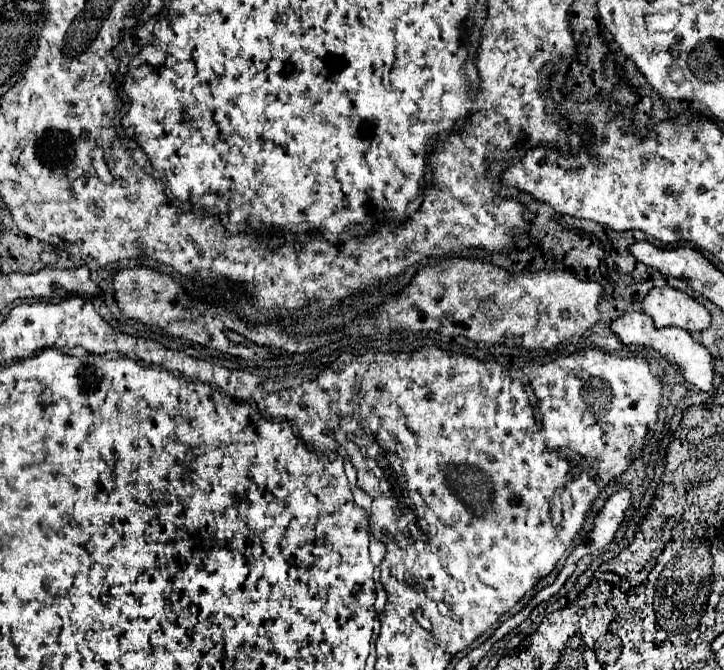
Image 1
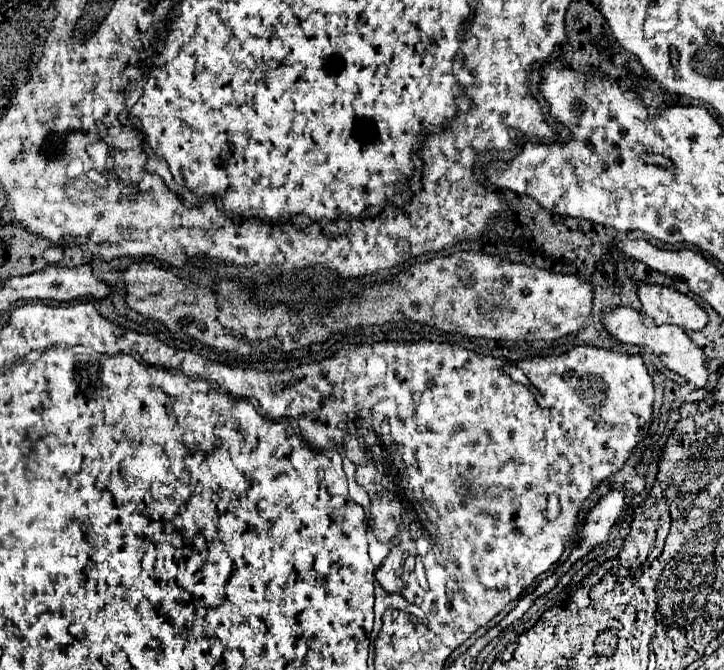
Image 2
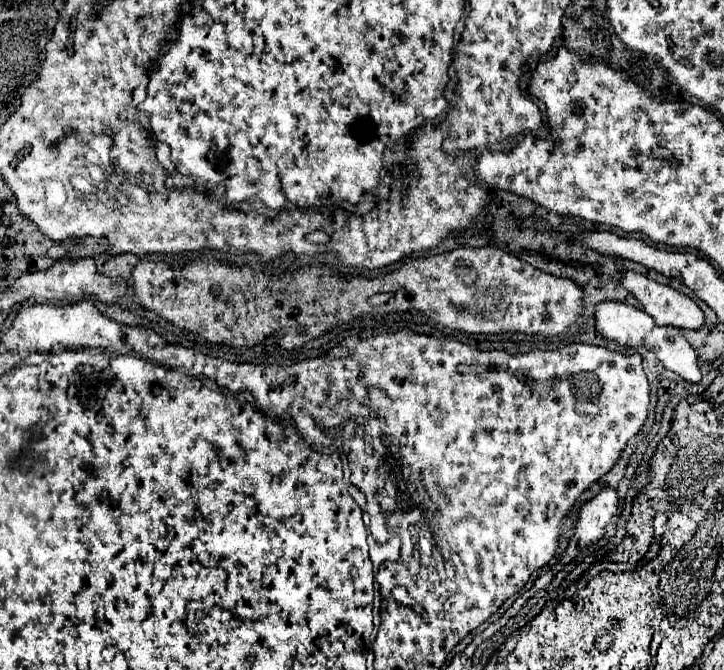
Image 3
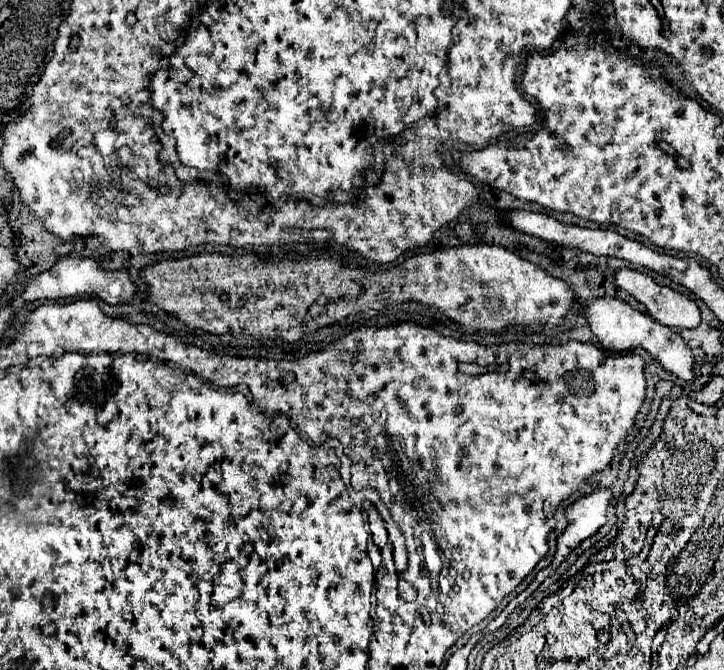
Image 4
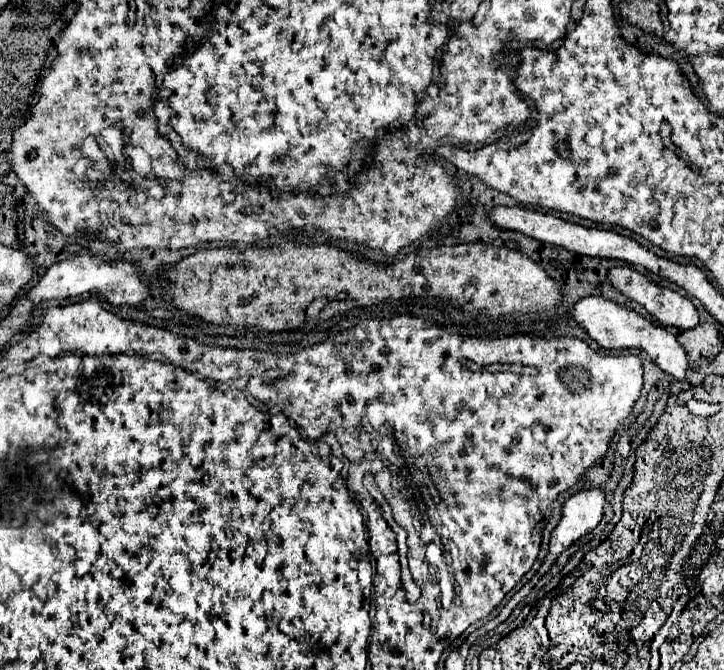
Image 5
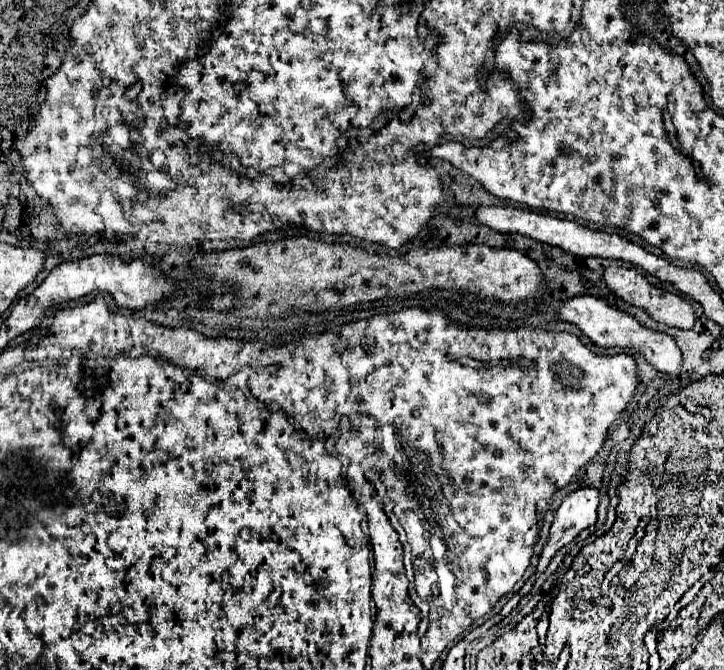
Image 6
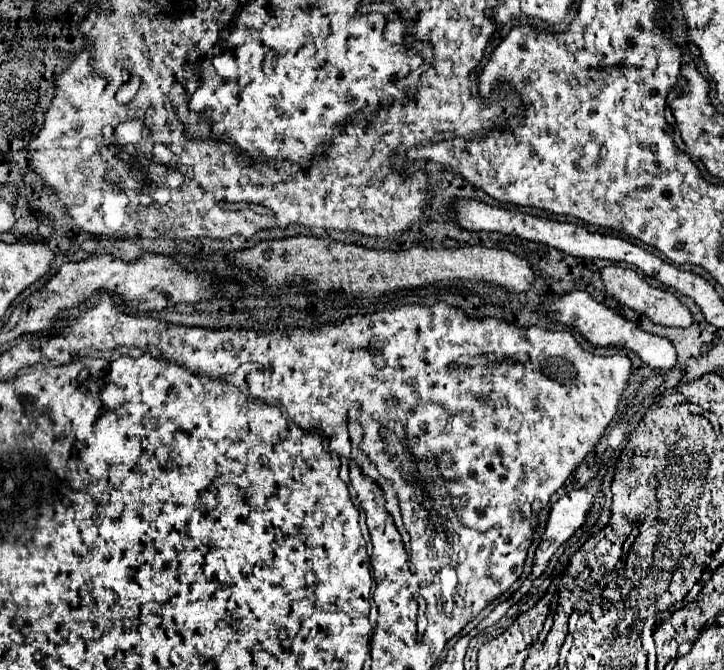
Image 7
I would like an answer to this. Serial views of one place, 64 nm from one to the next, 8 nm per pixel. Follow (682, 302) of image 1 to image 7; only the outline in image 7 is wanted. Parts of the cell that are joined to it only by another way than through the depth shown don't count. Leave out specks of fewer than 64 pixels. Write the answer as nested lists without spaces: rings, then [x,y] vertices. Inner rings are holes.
[[[606,266],[606,268],[600,270],[600,276],[602,276],[602,282],[606,286],[606,292],[612,298],[616,298],[624,306],[630,306],[638,314],[650,318],[654,324],[678,326],[678,328],[688,328],[692,324],[692,316],[690,316],[688,308],[674,294],[664,292],[660,288],[652,288],[636,270],[622,268],[622,266]]]

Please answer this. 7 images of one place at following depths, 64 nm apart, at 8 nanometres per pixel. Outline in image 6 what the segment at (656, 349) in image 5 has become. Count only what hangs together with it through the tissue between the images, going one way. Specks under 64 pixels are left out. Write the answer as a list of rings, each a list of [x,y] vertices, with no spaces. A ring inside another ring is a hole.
[[[580,294],[580,296],[568,298],[560,306],[558,314],[560,314],[560,320],[578,326],[596,346],[602,346],[602,348],[634,348],[656,370],[666,372],[666,374],[680,374],[682,352],[676,346],[676,342],[674,342],[672,336],[668,336],[664,332],[654,332],[654,330],[644,328],[636,318],[632,318],[630,314],[624,314],[624,312],[612,308],[612,306],[608,306],[600,298],[594,298],[590,294]]]

